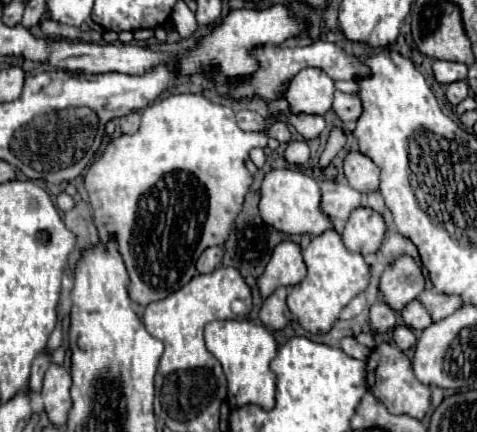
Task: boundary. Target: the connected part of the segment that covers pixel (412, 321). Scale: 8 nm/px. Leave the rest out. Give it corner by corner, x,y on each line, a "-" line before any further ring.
411,301
405,305
405,309
401,311
401,317
405,321
405,325
409,329
415,329
415,331
423,331
425,327
429,327
433,321
431,321
431,315
427,313
427,309
421,305
421,301

